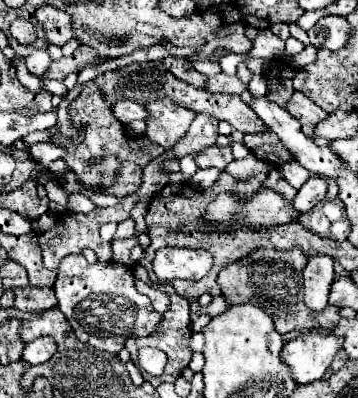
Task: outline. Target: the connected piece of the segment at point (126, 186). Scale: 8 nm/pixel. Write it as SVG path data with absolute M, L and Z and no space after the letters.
M124 162L120 166L120 172L118 176L114 178L114 184L112 186L86 186L78 180L78 184L90 192L96 192L96 194L106 194L106 196L126 196L126 194L132 194L136 192L140 186L142 186L142 168L136 166L134 162Z

